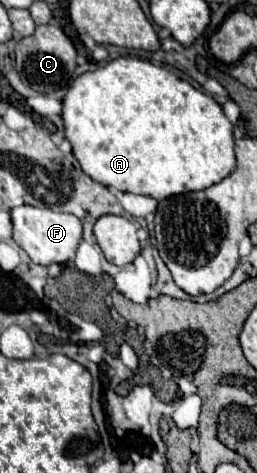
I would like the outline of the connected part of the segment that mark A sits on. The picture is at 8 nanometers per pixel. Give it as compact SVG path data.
M119 57L113 59L101 67L97 67L95 71L83 73L81 77L75 79L75 83L71 85L71 89L67 91L65 99L63 99L63 121L65 121L65 137L67 141L73 145L73 155L77 157L81 169L95 179L97 183L103 183L105 187L115 187L119 191L129 191L129 193L139 193L139 195L149 195L153 199L167 199L179 193L187 193L187 191L203 191L219 181L223 181L233 169L235 169L235 153L233 153L233 125L221 105L211 97L201 93L199 89L195 89L191 83L179 79L173 71L165 69L165 67L157 67L149 61L143 59L131 59L131 57Z

